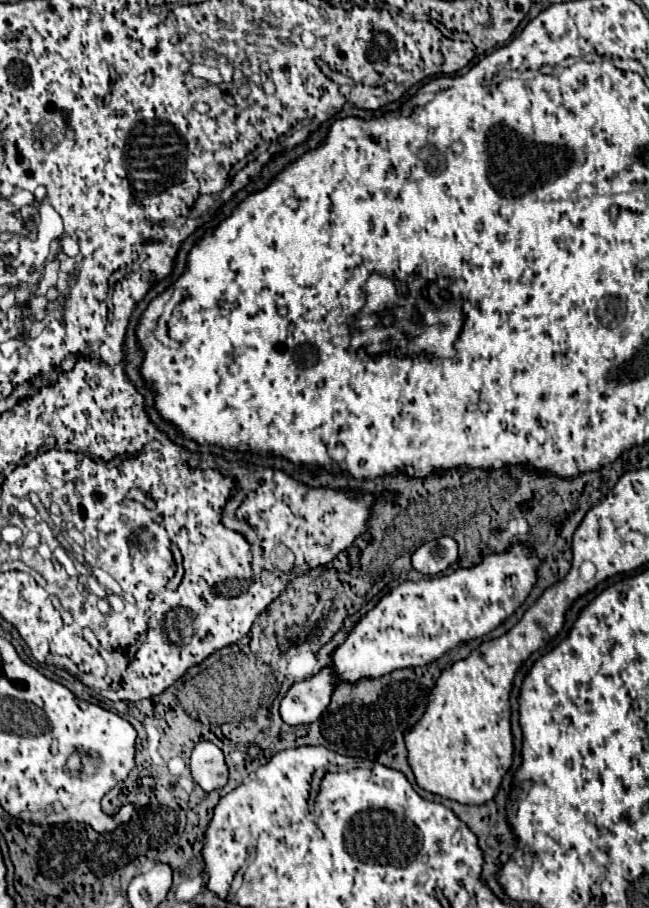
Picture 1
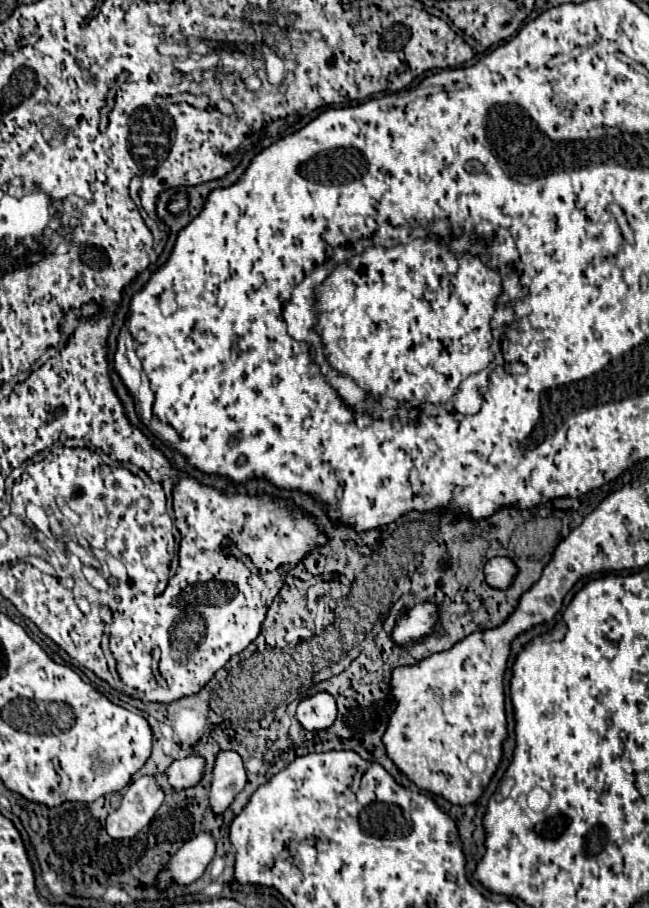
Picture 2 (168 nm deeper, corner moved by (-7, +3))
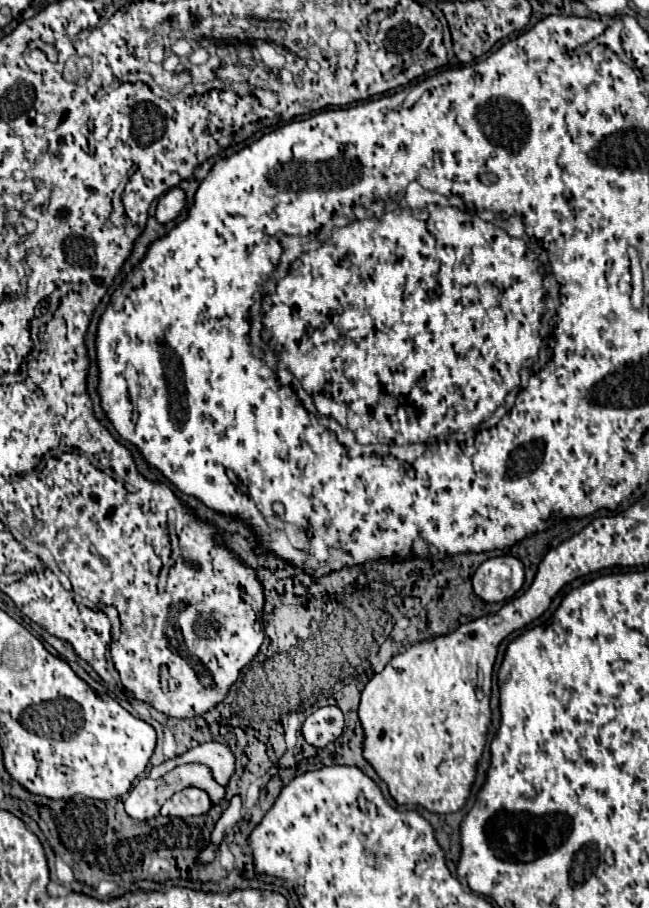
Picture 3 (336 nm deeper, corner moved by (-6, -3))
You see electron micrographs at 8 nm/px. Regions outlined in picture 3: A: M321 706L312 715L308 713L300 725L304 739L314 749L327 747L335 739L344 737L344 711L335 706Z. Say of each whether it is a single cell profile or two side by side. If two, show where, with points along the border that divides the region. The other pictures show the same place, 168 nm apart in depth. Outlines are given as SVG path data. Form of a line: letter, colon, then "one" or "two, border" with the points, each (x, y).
A: one

